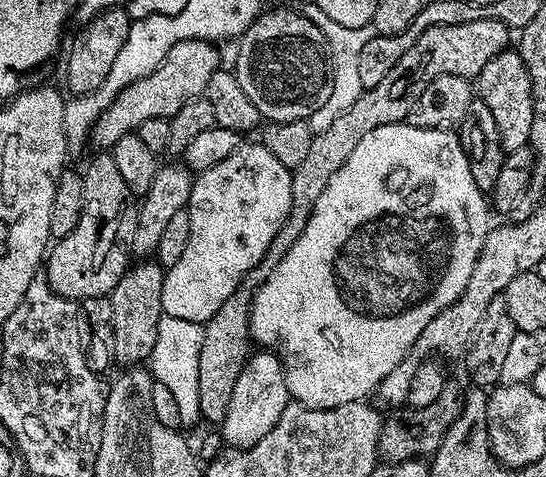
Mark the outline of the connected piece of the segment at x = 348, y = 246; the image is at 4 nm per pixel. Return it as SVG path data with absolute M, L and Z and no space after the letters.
M408 122L385 124L376 126L376 130L368 130L368 134L360 138L356 150L352 150L348 162L344 162L344 166L332 174L328 186L324 186L324 194L316 198L316 206L308 218L308 226L304 226L304 234L292 242L292 250L280 258L280 266L268 274L264 286L260 286L254 295L254 305L250 311L250 335L257 343L258 340L262 343L259 345L276 346L282 357L286 385L291 397L309 408L335 408L373 397L376 386L380 386L380 382L384 382L384 378L388 378L388 374L392 374L392 370L404 362L404 354L408 354L416 338L424 334L424 326L428 326L428 322L432 322L445 308L452 306L460 294L464 294L468 278L472 278L472 270L476 270L476 262L480 258L486 236L492 230L490 212L492 213L492 208L487 197L480 186L476 186L476 178L472 178L461 139L453 131L445 128L421 128Z

